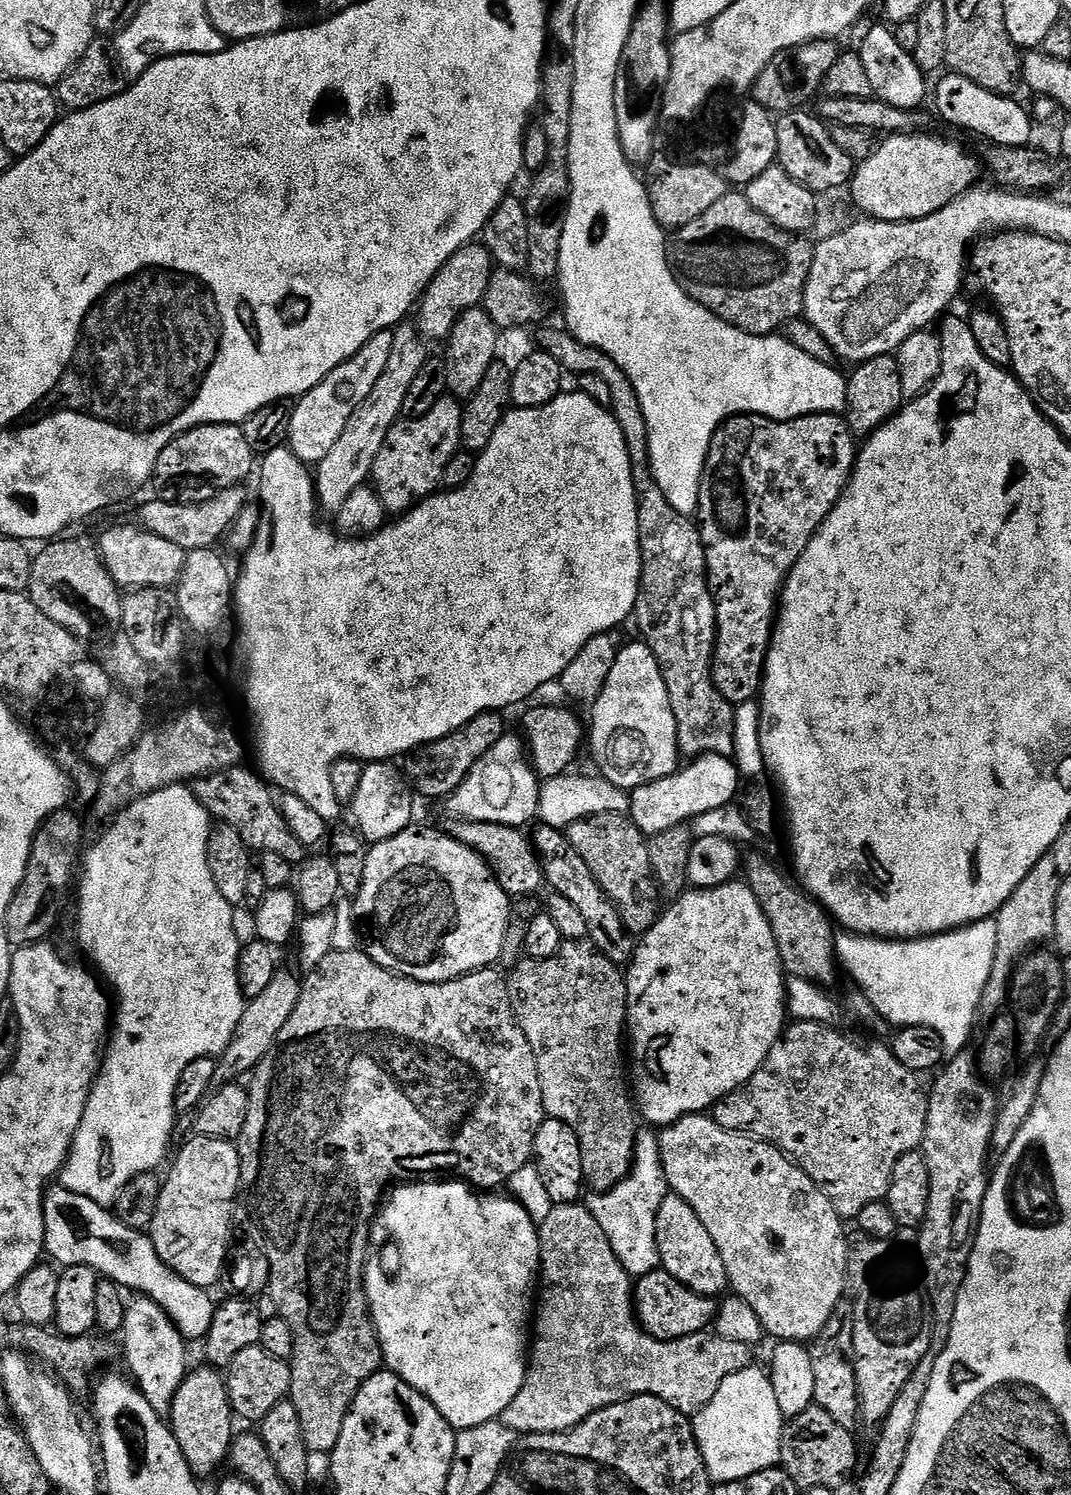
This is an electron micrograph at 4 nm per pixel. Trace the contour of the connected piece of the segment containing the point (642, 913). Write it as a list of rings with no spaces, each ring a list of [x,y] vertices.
[[[604,813],[601,816],[574,822],[567,827],[566,835],[568,841],[574,846],[574,850],[578,850],[582,862],[586,862],[586,866],[590,866],[592,876],[600,883],[602,890],[610,897],[612,903],[620,909],[620,916],[624,920],[625,929],[632,934],[649,932],[658,919],[658,908],[656,912],[655,906],[652,905],[656,896],[658,897],[658,885],[652,874],[650,850],[645,832],[627,815]]]

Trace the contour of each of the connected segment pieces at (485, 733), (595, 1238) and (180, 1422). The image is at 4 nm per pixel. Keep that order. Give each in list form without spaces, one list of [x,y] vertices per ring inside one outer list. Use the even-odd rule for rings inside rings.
[[[484,712],[474,718],[465,728],[460,728],[444,740],[427,745],[415,753],[416,765],[406,776],[411,787],[421,796],[429,796],[432,800],[443,801],[462,786],[462,782],[470,774],[472,768],[487,752],[497,747],[504,736],[504,720],[500,712]],[[420,792],[421,794],[420,794]]]
[[[579,1203],[555,1205],[550,1210],[550,1218],[542,1221],[538,1231],[542,1267],[538,1273],[538,1303],[534,1308],[536,1337],[530,1340],[530,1359],[522,1390],[506,1406],[502,1417],[504,1425],[517,1434],[567,1432],[584,1423],[590,1414],[631,1396],[657,1396],[674,1406],[674,1410],[695,1414],[718,1394],[718,1386],[730,1374],[738,1374],[738,1370],[753,1363],[753,1349],[749,1345],[729,1342],[708,1330],[681,1340],[655,1340],[649,1336],[634,1315],[633,1277],[618,1262],[602,1226],[598,1226],[587,1207]]]
[[[211,1366],[193,1367],[174,1394],[170,1427],[192,1475],[197,1478],[212,1476],[220,1463],[229,1459],[234,1431],[232,1403],[228,1400],[228,1386],[225,1377]]]

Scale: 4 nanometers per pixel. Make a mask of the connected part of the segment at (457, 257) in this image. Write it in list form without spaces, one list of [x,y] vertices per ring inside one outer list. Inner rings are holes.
[[[473,242],[465,248],[459,248],[448,263],[442,266],[439,274],[432,279],[418,304],[420,312],[420,324],[418,328],[429,341],[447,341],[452,333],[454,322],[458,322],[460,315],[471,308],[481,307],[484,303],[484,295],[494,279],[494,261],[492,252],[483,243]],[[432,339],[432,340],[431,340]]]

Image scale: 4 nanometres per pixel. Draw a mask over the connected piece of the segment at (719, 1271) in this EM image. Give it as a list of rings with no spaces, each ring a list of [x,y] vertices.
[[[670,1194],[658,1206],[656,1219],[656,1241],[663,1271],[668,1272],[682,1286],[686,1286],[699,1296],[720,1298],[729,1291],[726,1262],[722,1262],[722,1254],[718,1254],[718,1246],[714,1246],[714,1238],[706,1226],[702,1226],[702,1218],[694,1214],[694,1210],[681,1196]]]

